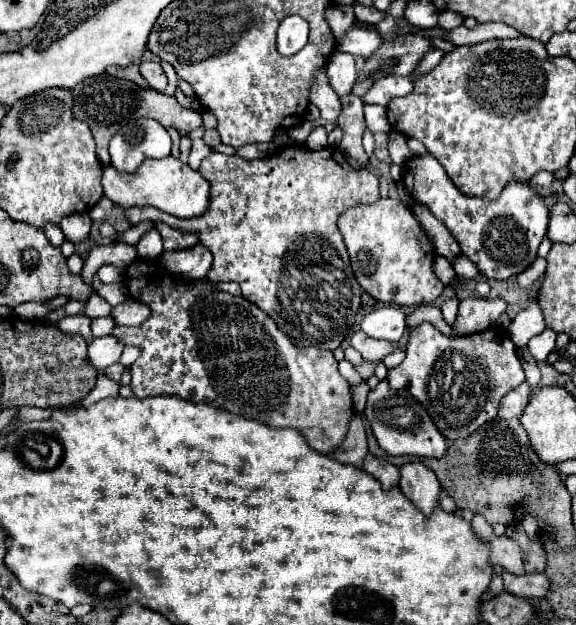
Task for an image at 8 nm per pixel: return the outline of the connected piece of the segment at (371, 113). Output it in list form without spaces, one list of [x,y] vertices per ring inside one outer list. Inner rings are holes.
[[[368,104],[364,106],[364,114],[366,114],[366,126],[372,134],[388,134],[390,132],[390,124],[386,118],[386,108],[378,106],[378,104]]]

